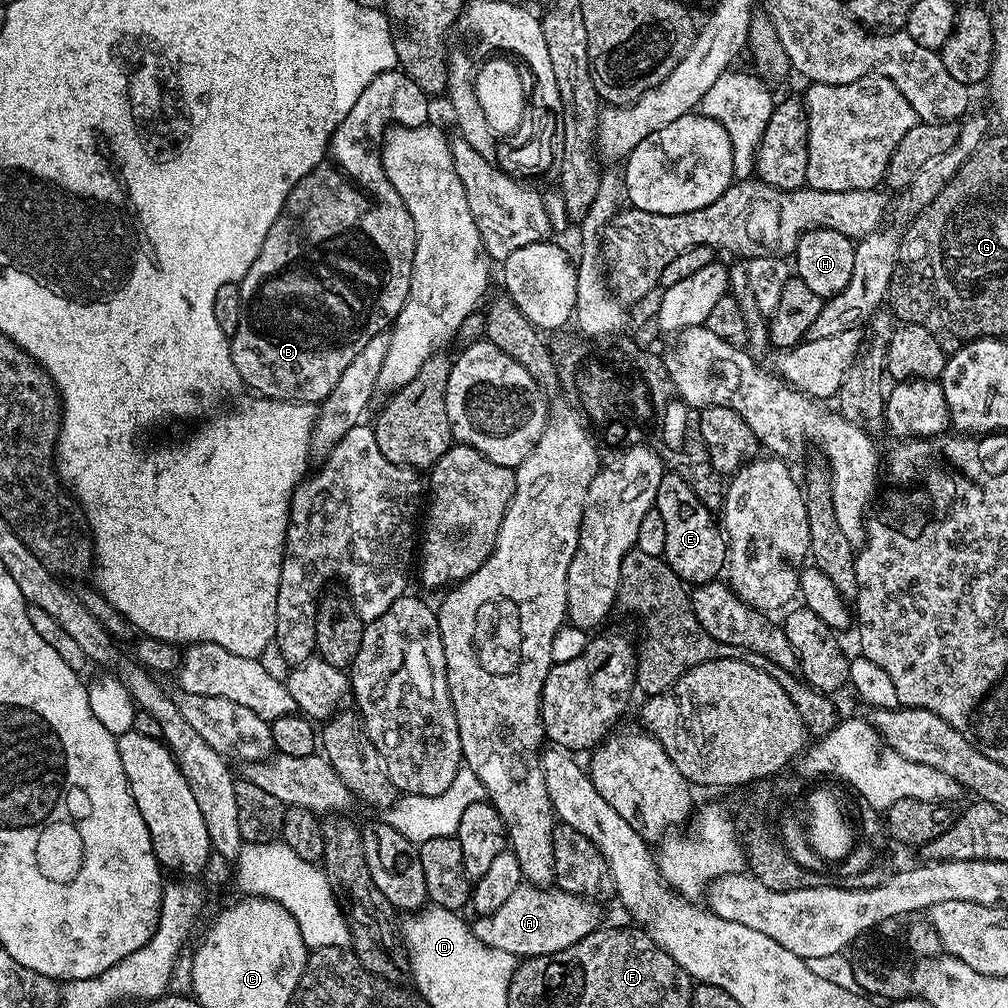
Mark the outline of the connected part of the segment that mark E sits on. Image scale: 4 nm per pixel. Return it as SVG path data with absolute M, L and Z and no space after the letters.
M665 471L658 486L654 507L662 514L666 525L666 546L663 552L664 561L678 574L685 585L699 586L713 583L716 576L725 571L728 559L729 541L721 525L714 517L713 509L707 508L690 485L676 472Z

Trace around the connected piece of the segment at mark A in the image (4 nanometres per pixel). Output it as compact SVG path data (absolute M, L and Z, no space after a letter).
M521 882L517 889L510 894L506 902L490 917L476 918L471 921L472 933L487 944L490 948L497 948L508 952L514 958L527 958L530 956L545 956L558 950L566 950L582 938L593 935L597 931L595 899L575 892L563 892L555 886L541 886L539 884Z

